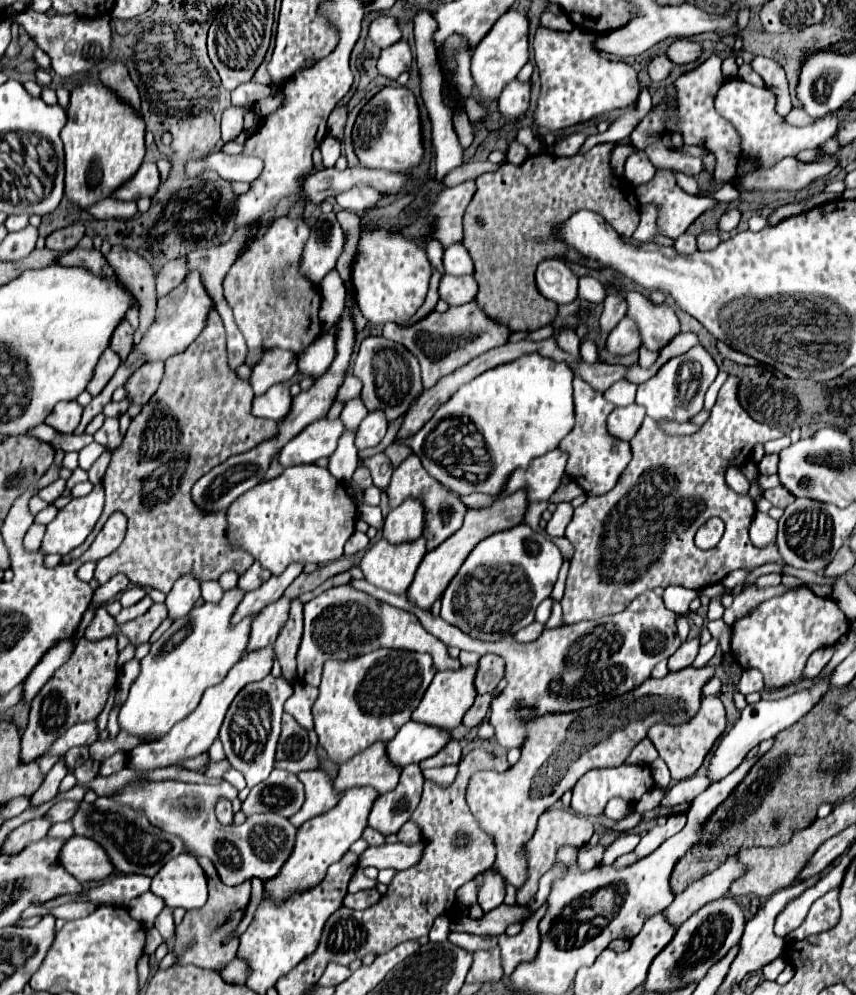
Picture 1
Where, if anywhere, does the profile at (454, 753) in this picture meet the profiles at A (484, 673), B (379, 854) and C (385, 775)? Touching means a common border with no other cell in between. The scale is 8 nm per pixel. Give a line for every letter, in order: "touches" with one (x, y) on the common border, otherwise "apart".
A: apart
B: apart
C: apart

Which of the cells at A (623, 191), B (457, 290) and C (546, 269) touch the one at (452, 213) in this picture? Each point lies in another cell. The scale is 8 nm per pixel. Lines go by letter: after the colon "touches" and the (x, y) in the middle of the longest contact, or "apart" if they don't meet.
A: touches (466, 208)
B: apart
C: apart

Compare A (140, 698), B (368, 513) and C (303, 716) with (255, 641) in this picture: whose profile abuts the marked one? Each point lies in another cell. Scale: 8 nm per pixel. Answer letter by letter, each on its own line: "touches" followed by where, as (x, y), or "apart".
A: touches (248, 636)
B: apart
C: apart

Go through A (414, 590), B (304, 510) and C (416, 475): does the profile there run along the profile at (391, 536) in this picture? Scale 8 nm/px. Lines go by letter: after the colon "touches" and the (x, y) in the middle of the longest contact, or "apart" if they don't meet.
A: apart
B: apart
C: touches (422, 507)

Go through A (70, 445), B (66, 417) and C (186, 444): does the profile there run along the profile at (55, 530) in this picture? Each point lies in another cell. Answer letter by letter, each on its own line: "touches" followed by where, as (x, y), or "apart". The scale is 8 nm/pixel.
A: apart
B: apart
C: touches (94, 524)

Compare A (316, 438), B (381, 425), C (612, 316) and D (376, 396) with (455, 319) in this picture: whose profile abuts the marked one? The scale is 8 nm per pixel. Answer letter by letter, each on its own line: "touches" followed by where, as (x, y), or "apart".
A: apart
B: apart
C: apart
D: touches (411, 352)

